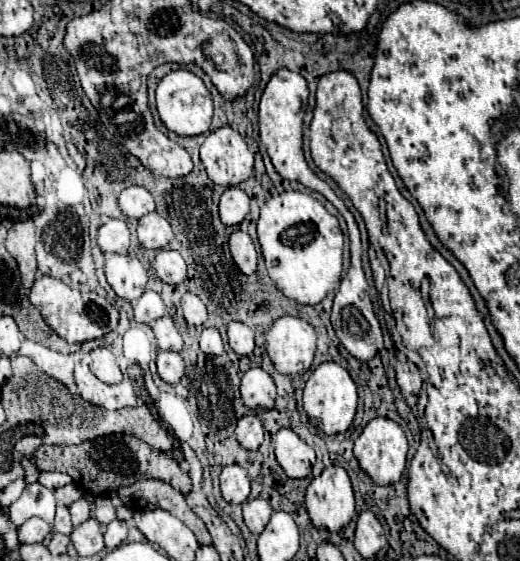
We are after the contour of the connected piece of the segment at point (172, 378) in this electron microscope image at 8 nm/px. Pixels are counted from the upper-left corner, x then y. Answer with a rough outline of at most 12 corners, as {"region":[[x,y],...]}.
{"region":[[159,351],[157,373],[169,385],[185,375],[183,357]]}

